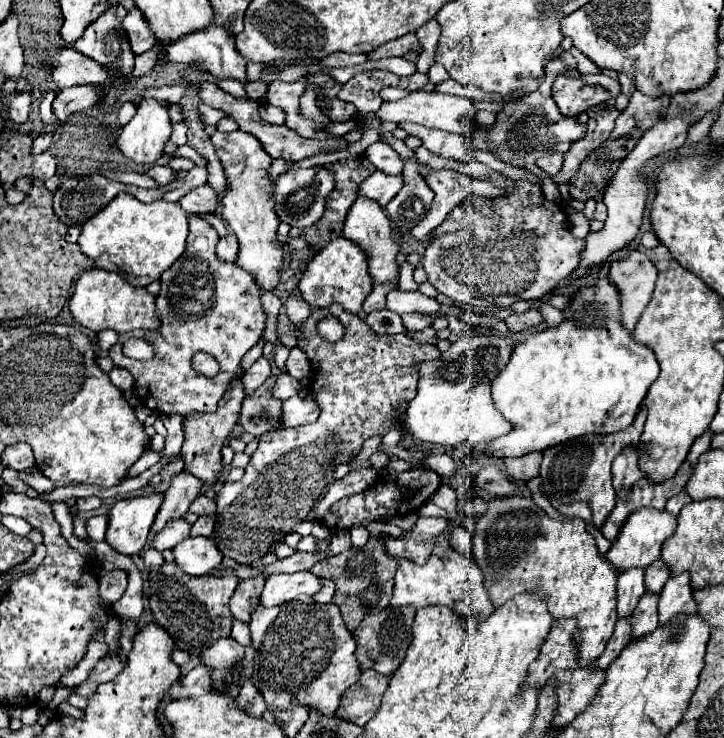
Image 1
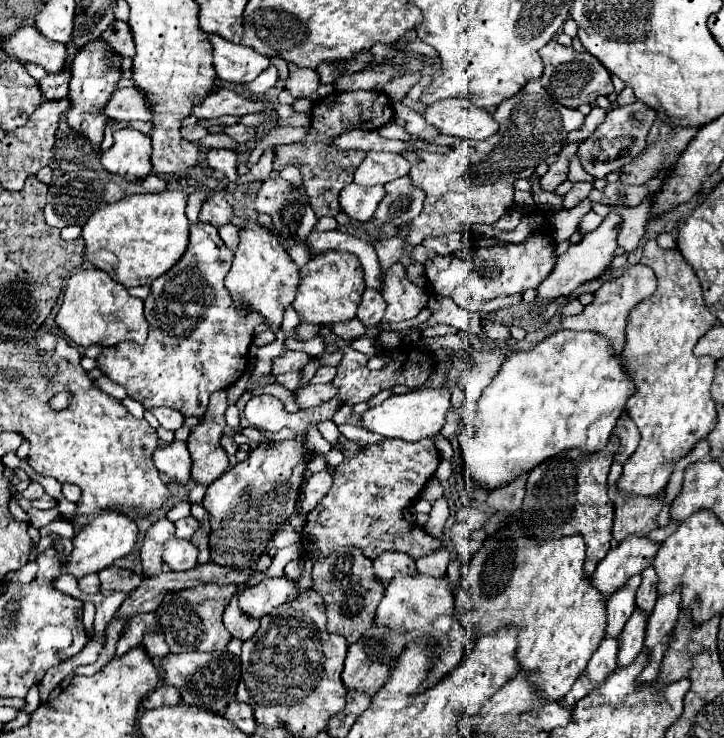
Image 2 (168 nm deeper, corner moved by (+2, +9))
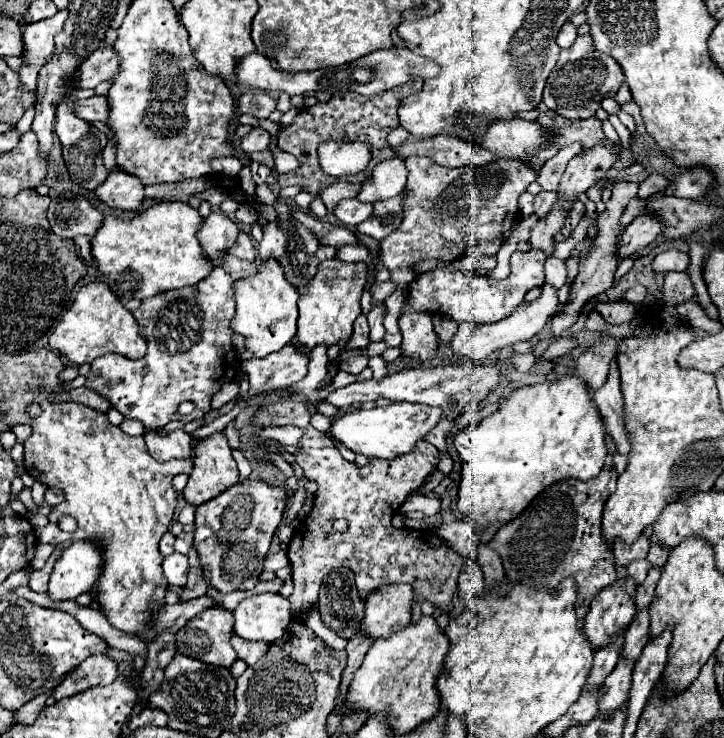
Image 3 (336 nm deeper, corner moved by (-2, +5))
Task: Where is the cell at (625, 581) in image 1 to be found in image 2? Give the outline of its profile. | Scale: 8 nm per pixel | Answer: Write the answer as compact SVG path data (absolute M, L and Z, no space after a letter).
M631 576L625 586L621 586L617 592L613 592L607 600L607 612L609 612L609 632L607 636L619 636L621 628L625 626L625 620L629 620L633 608L635 608L635 592L639 588L641 576Z

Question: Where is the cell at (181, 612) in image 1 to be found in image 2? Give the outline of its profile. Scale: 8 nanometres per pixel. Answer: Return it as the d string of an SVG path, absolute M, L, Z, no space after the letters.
M199 584L181 592L167 592L155 616L161 624L171 652L223 652L231 636L223 626L221 616L235 590L235 584Z

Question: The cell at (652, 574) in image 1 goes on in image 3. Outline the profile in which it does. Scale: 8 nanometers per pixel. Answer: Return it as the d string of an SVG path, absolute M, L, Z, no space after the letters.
M639 610L631 622L631 626L625 632L625 640L621 646L621 658L627 658L631 662L637 662L637 658L641 656L643 646L649 642L649 612Z

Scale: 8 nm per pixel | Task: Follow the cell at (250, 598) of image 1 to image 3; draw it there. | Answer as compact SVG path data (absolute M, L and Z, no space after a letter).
M233 634L233 638L231 638L231 646L235 648L237 656L239 656L247 666L257 664L257 660L269 650L269 644L261 644L261 642L253 644L253 642L249 642L249 640L241 640L237 634Z

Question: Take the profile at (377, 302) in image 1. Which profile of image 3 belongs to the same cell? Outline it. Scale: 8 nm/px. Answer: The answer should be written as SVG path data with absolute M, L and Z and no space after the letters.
M359 316L355 320L355 326L353 326L353 336L351 340L345 344L345 352L349 350L357 350L357 348L365 348L369 344L369 324L367 324L367 316Z

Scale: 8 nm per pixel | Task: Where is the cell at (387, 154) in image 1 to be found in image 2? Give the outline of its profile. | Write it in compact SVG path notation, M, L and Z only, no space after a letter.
M369 152L361 166L355 170L355 182L361 186L387 184L395 178L409 174L409 162L393 152Z

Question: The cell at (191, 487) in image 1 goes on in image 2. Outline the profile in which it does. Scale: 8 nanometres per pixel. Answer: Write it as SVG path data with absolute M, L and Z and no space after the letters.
M171 442L167 448L155 450L153 462L159 472L175 478L183 486L191 480L191 456L185 442Z

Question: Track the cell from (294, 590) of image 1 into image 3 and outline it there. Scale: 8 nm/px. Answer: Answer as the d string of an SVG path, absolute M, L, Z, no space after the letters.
M267 592L245 598L235 610L235 634L251 642L277 642L289 626L289 600Z

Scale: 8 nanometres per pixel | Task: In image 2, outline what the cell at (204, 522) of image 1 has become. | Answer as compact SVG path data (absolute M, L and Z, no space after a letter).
M193 516L183 518L183 520L177 520L175 526L177 526L177 532L175 532L177 538L191 538L199 530L199 522Z

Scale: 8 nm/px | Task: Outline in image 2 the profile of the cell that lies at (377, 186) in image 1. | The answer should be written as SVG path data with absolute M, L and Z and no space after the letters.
M351 182L343 188L339 200L345 214L349 214L353 220L369 222L373 218L373 212L377 210L379 202L385 196L385 186L361 186Z

